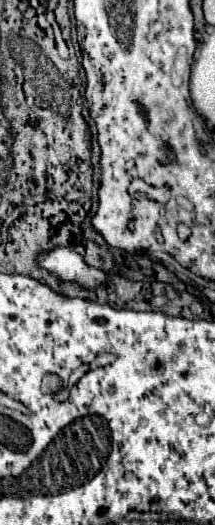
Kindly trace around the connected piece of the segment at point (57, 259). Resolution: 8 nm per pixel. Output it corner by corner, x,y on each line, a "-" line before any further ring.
55,248
51,252
43,252
39,258
39,266
59,276
59,280
79,282
87,290
93,290
103,280
107,280
105,272
87,266
77,252
67,248

